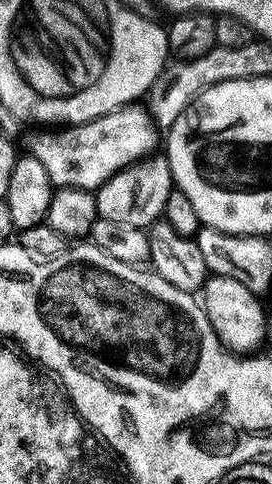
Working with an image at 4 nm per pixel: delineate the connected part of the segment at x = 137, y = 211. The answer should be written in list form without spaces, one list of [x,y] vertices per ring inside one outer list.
[[[150,155],[138,161],[136,165],[121,169],[96,190],[97,215],[102,221],[123,223],[127,227],[148,230],[150,225],[162,220],[167,199],[174,191],[169,158],[164,155]]]

